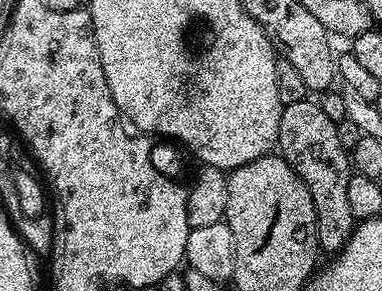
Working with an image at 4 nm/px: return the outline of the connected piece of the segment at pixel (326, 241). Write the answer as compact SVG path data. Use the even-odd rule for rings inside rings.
M306 97L282 106L276 146L281 158L288 161L303 185L307 185L307 193L311 193L311 201L315 205L318 248L322 252L336 253L349 240L355 226L351 205L347 201L351 155L346 147L339 145L336 122L327 117L320 102L312 103L311 99Z

